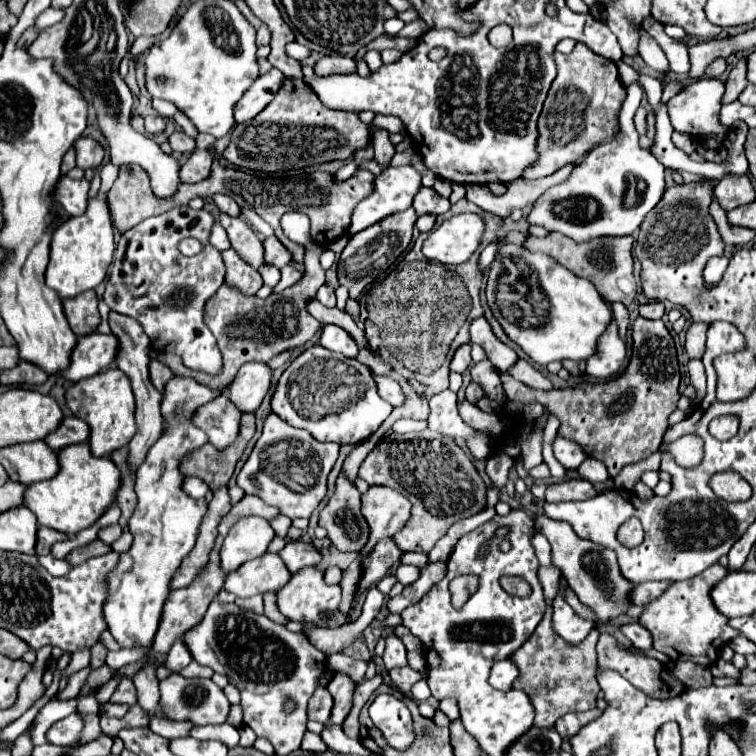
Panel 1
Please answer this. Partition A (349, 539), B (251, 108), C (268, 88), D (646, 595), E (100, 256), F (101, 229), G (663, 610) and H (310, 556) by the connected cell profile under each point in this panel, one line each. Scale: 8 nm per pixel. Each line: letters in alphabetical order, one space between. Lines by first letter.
A
B C
D
E F
G
H

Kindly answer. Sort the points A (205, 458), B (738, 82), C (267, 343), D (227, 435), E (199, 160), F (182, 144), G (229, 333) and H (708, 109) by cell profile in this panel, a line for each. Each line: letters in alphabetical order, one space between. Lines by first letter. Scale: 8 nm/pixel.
A
B
C G
D
E
F
H

